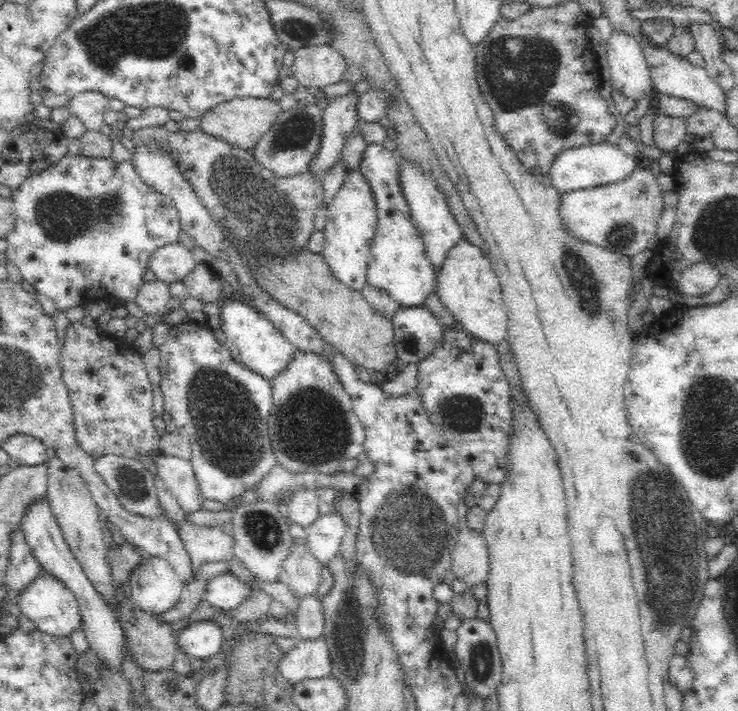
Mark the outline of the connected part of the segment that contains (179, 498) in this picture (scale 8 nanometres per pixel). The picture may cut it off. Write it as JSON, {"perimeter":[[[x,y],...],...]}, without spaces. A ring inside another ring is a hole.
{"perimeter":[[[162,454],[154,463],[170,499],[177,501],[186,515],[202,510],[205,498],[191,461]]]}

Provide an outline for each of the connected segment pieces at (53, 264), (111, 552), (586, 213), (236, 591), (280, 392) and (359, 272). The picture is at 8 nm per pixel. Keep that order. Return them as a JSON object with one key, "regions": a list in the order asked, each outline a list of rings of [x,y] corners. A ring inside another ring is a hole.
{"regions":[[[[67,153],[54,166],[49,166],[29,176],[20,188],[12,191],[12,200],[17,216],[14,228],[5,236],[7,240],[6,256],[7,260],[20,270],[23,280],[36,289],[38,293],[46,295],[54,301],[56,309],[60,312],[84,306],[84,302],[92,300],[108,301],[114,304],[134,303],[140,288],[144,283],[144,273],[149,269],[149,263],[153,255],[157,252],[157,248],[179,242],[181,231],[181,222],[179,214],[174,205],[172,197],[166,196],[154,190],[138,173],[138,169],[134,168],[132,161],[116,162],[111,156],[108,158],[88,158],[87,156],[75,156],[72,153]]],[[[129,541],[122,544],[108,544],[105,548],[105,559],[109,566],[109,580],[116,589],[124,587],[130,580],[130,574],[141,563],[145,554]]],[[[637,168],[620,182],[563,193],[561,213],[566,227],[582,239],[633,258],[656,238],[664,194],[649,170]]],[[[229,570],[209,580],[204,599],[212,606],[228,610],[242,604],[252,594],[252,590],[246,581],[239,579]]],[[[296,350],[286,370],[269,383],[272,404],[267,423],[278,463],[292,471],[333,474],[341,470],[340,462],[362,454],[365,428],[338,377],[332,355]]],[[[358,170],[347,171],[338,193],[327,205],[325,243],[321,253],[332,273],[349,288],[361,291],[366,286],[370,246],[378,230],[378,207],[370,181]]]]}

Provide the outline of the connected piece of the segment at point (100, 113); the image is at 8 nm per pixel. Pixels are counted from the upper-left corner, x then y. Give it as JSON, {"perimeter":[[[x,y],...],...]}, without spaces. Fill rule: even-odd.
{"perimeter":[[[84,92],[69,100],[67,109],[84,125],[86,131],[100,131],[105,124],[107,97],[100,92]]]}

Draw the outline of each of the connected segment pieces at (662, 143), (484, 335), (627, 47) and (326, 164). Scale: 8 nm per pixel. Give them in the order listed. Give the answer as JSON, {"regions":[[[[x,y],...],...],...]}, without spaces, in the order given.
{"regions":[[[[656,113],[653,120],[652,140],[663,153],[674,151],[678,144],[689,140],[685,119]]],[[[462,238],[449,248],[442,266],[435,272],[434,294],[454,316],[456,325],[471,335],[495,346],[507,340],[508,318],[503,307],[501,287],[482,247]]],[[[614,27],[606,45],[606,64],[613,87],[636,102],[644,94],[653,95],[647,59],[638,39],[626,29]]],[[[352,91],[331,98],[326,104],[323,110],[323,134],[320,150],[309,165],[314,173],[324,176],[329,173],[330,168],[336,166],[346,137],[357,128],[360,96],[358,92]]]]}

